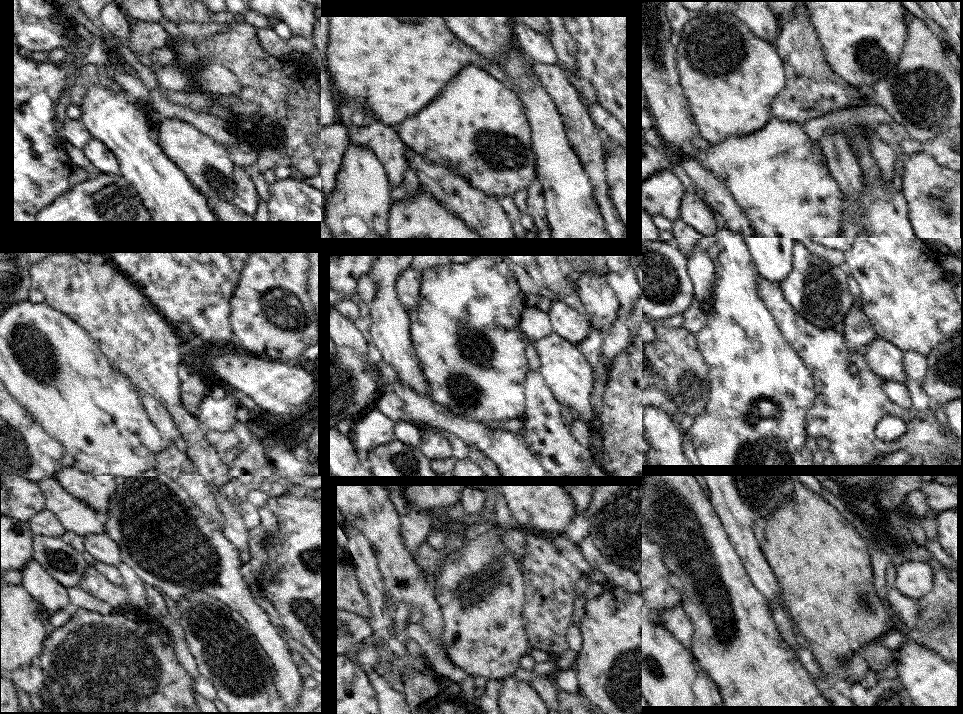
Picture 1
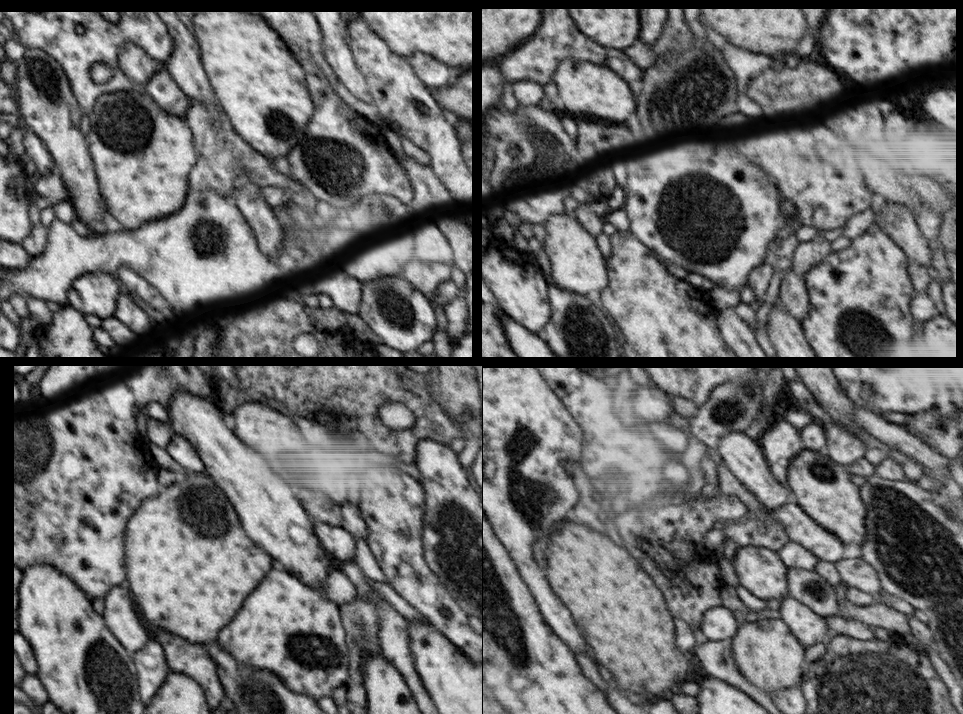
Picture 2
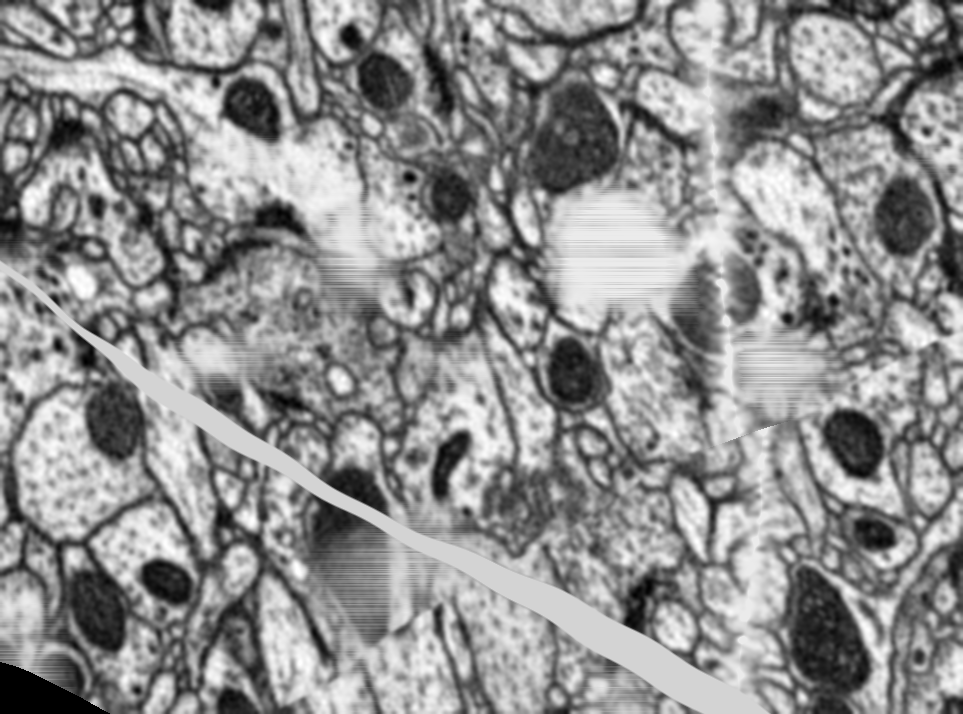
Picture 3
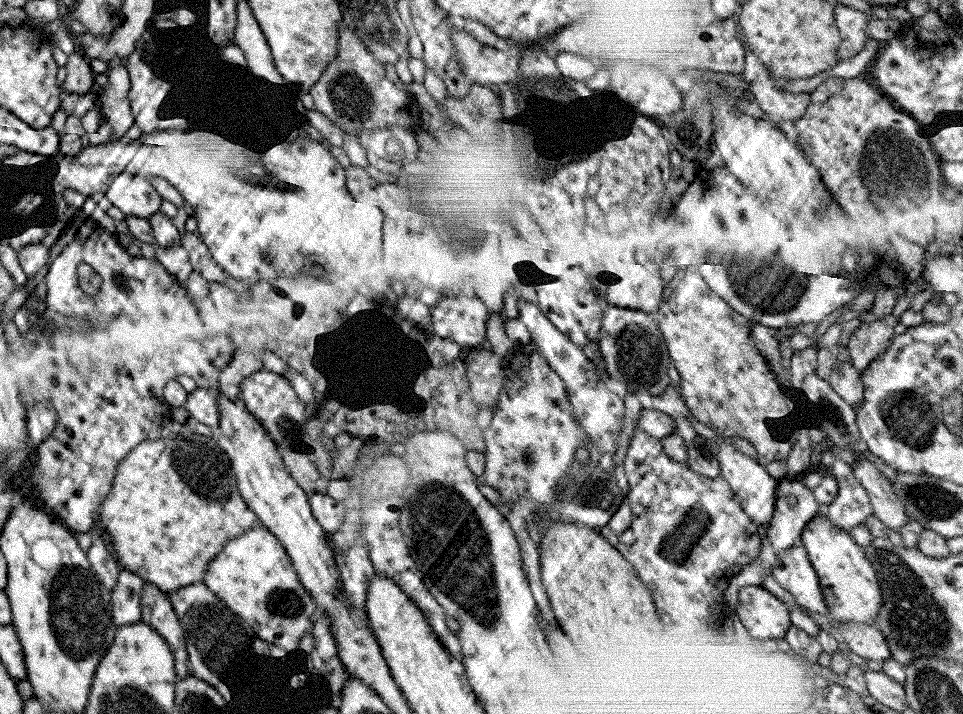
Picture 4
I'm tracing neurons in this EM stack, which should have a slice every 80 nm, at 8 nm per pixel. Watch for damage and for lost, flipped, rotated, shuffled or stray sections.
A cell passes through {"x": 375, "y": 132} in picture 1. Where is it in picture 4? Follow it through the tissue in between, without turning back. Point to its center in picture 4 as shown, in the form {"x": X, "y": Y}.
{"x": 157, "y": 611}

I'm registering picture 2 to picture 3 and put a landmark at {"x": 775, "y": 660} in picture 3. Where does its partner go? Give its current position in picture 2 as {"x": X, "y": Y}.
{"x": 879, "y": 587}

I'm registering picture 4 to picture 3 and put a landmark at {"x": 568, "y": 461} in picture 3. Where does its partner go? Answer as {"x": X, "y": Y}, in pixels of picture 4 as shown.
{"x": 646, "y": 449}

